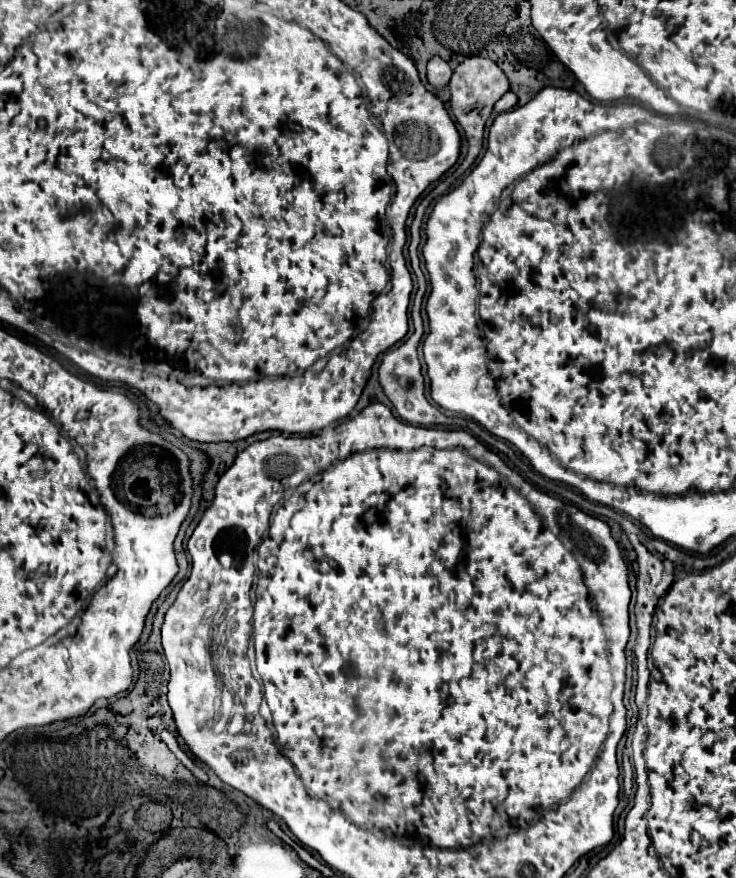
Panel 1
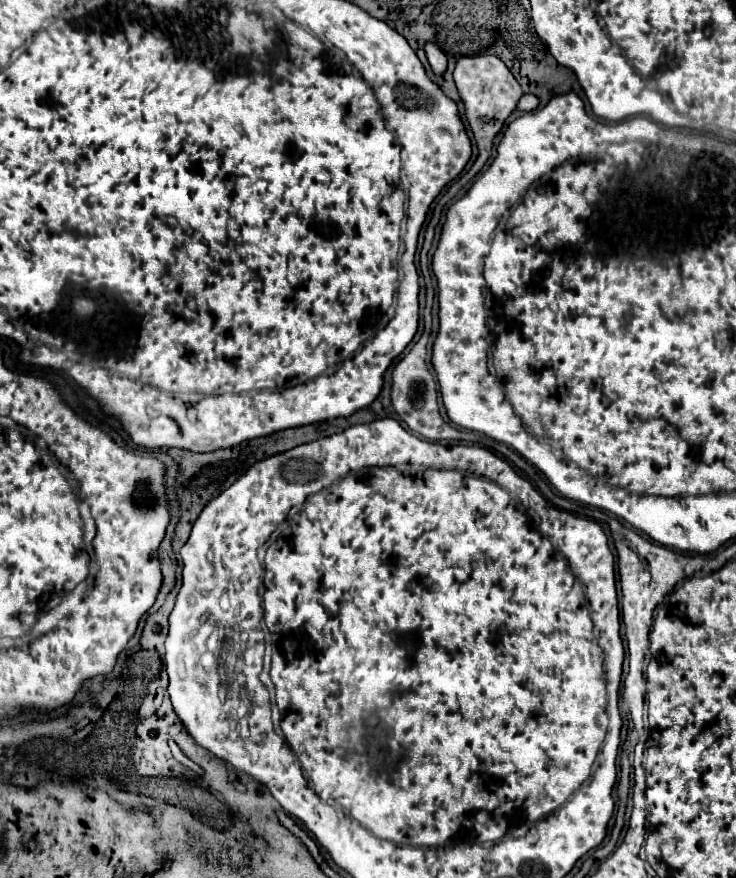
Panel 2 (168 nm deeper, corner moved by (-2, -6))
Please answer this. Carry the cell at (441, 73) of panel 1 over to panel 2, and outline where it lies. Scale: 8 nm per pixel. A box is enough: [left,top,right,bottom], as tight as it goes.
[424,41,448,75]

